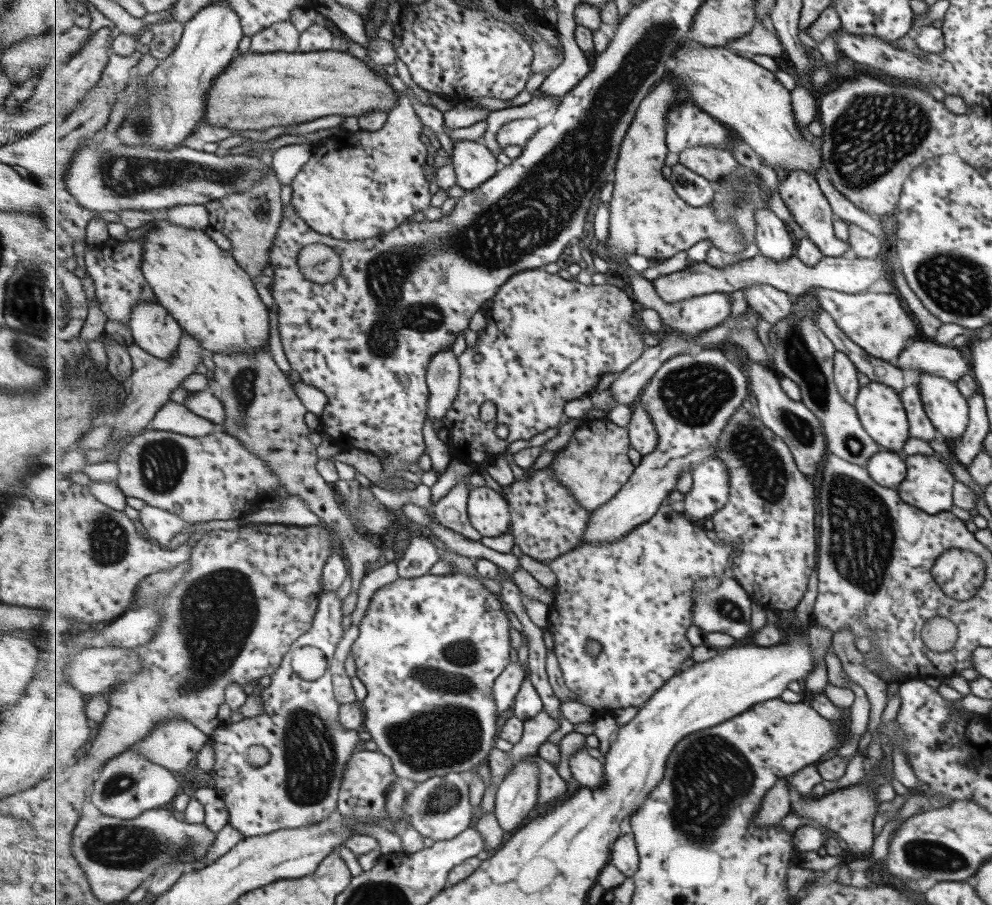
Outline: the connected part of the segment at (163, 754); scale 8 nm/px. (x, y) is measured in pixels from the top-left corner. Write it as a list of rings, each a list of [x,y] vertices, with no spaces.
[[[173,718],[167,722],[163,722],[153,730],[152,734],[145,737],[137,747],[139,752],[149,758],[151,762],[161,764],[168,767],[169,770],[178,771],[188,769],[191,760],[196,758],[196,753],[205,748],[211,737],[205,734],[203,730],[199,730],[193,722],[183,720],[183,718]]]

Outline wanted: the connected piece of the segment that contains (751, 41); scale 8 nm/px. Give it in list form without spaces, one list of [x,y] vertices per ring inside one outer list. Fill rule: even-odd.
[[[757,20],[757,25],[744,38],[732,40],[728,45],[743,53],[752,53],[753,55],[767,55],[769,57],[781,58],[785,56],[786,49],[782,40],[776,34],[769,30],[763,20]]]

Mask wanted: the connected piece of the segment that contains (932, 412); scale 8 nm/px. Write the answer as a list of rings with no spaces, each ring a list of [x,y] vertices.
[[[921,371],[916,384],[922,409],[935,430],[941,433],[947,443],[961,437],[967,427],[968,408],[966,398],[963,398],[955,383]]]

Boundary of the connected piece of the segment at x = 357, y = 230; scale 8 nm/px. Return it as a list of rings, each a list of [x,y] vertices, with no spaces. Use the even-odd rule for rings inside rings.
[[[400,93],[400,104],[397,109],[394,109],[391,113],[388,114],[387,122],[385,126],[379,130],[379,132],[369,131],[369,132],[360,132],[361,138],[359,138],[359,131],[357,132],[357,140],[359,144],[357,146],[341,146],[339,142],[333,142],[332,138],[325,140],[325,144],[321,146],[314,146],[313,156],[309,159],[309,162],[305,164],[305,168],[297,174],[297,178],[293,180],[293,205],[297,209],[297,213],[301,218],[305,219],[305,222],[309,223],[309,226],[312,226],[317,232],[325,235],[329,235],[341,240],[365,240],[373,237],[383,235],[385,233],[394,231],[401,224],[405,223],[417,210],[424,212],[432,204],[433,198],[431,198],[431,184],[425,180],[425,174],[423,174],[423,165],[427,162],[427,144],[421,142],[421,134],[425,132],[425,126],[423,122],[419,119],[419,116],[415,114],[413,110],[413,104],[411,100]]]

